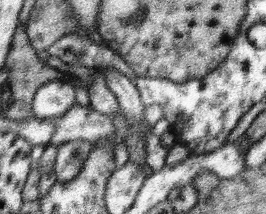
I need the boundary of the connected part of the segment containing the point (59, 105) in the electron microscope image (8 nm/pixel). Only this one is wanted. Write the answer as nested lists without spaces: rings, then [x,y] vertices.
[[[51,80],[37,89],[31,103],[32,116],[39,120],[56,119],[71,110],[75,86],[65,80]]]

